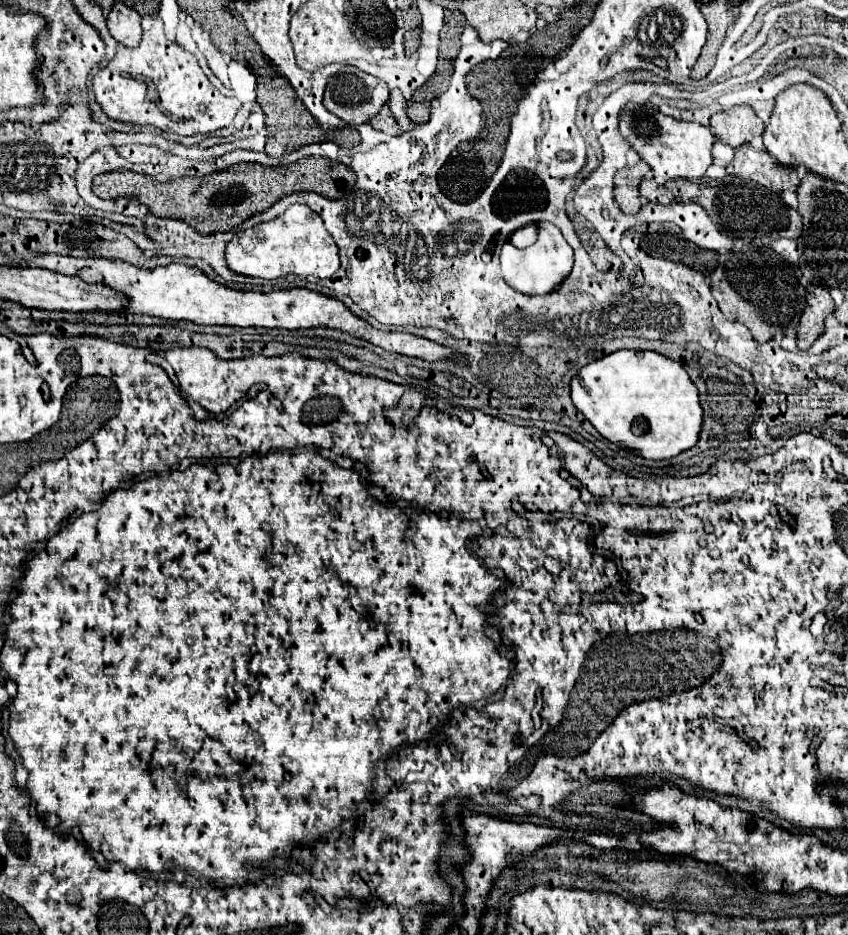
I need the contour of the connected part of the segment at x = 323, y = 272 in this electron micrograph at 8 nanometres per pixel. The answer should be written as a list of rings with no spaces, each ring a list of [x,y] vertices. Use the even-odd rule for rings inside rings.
[[[294,204],[282,216],[278,216],[276,220],[262,222],[254,228],[238,232],[226,246],[226,264],[236,274],[252,276],[252,278],[266,278],[266,280],[280,278],[280,276],[288,274],[298,276],[308,276],[310,274],[310,276],[316,276],[316,278],[330,278],[340,268],[340,258],[338,258],[338,248],[336,248],[332,236],[328,234],[328,230],[322,224],[322,218],[318,214],[312,214],[312,210],[308,206]]]

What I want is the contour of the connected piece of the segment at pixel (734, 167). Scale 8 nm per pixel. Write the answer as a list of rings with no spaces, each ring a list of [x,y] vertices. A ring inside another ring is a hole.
[[[744,144],[736,150],[734,160],[726,166],[726,174],[754,180],[760,186],[772,188],[774,192],[796,192],[800,184],[794,168],[780,166],[776,158],[770,156],[766,150],[754,150],[750,144]]]

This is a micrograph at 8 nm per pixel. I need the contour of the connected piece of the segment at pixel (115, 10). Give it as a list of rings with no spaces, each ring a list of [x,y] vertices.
[[[122,2],[114,4],[108,14],[108,30],[112,38],[126,48],[136,48],[140,44],[140,16],[138,12],[130,10]]]

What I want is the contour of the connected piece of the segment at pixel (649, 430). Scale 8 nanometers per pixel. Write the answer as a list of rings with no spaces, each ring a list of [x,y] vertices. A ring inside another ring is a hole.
[[[618,350],[584,366],[572,380],[572,400],[606,440],[622,444],[646,460],[666,460],[694,448],[702,430],[702,406],[696,386],[676,360],[664,358],[656,352]]]

